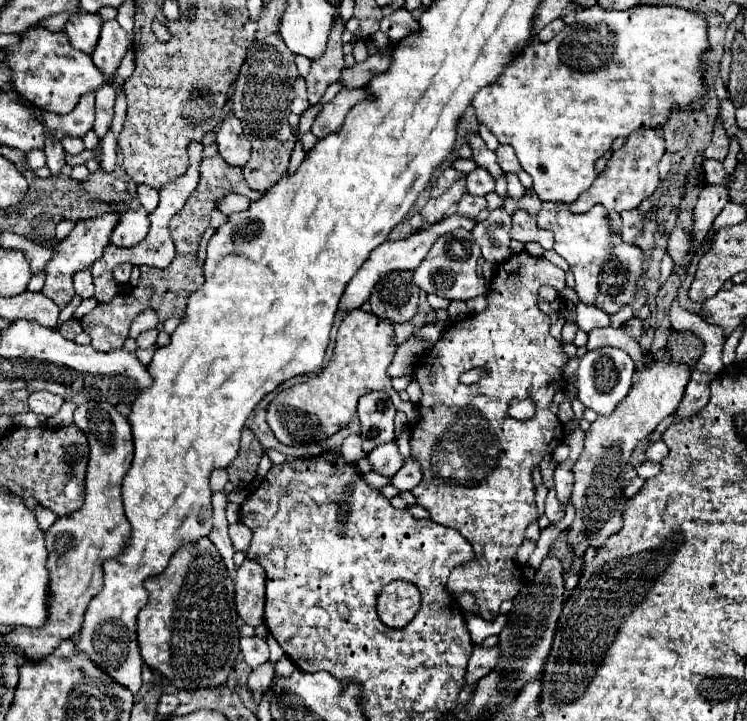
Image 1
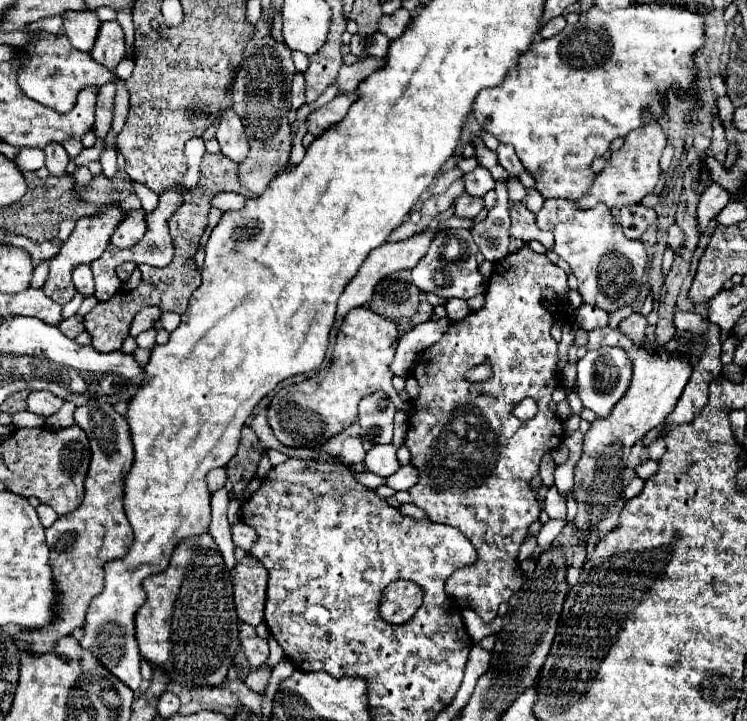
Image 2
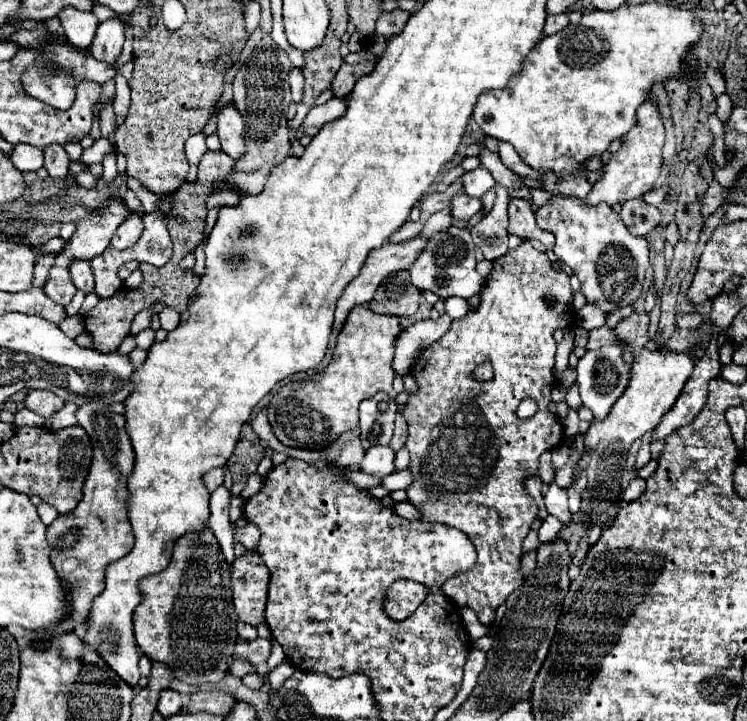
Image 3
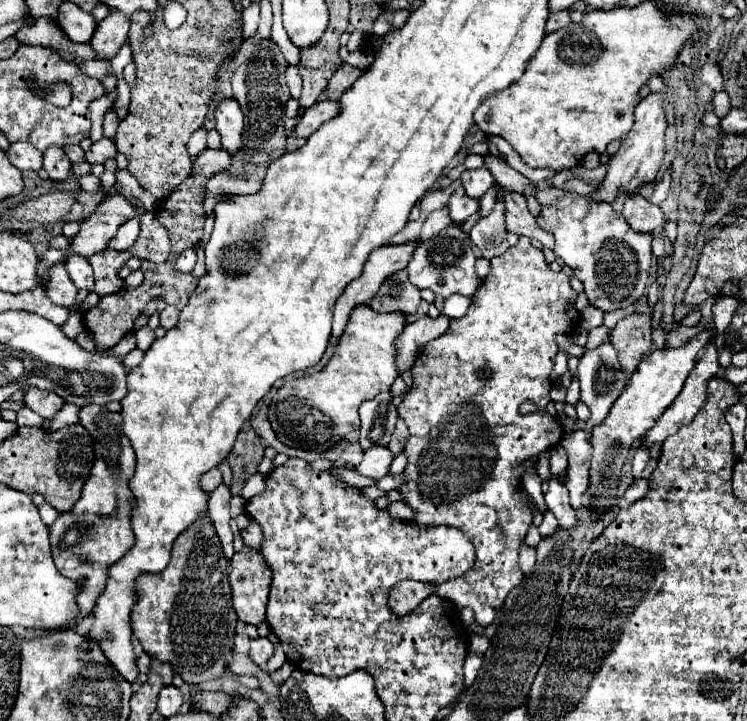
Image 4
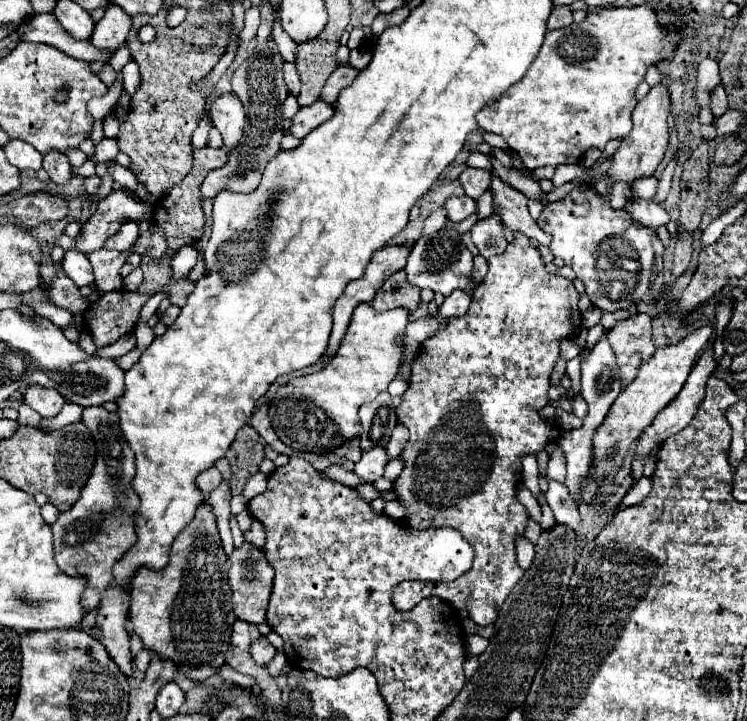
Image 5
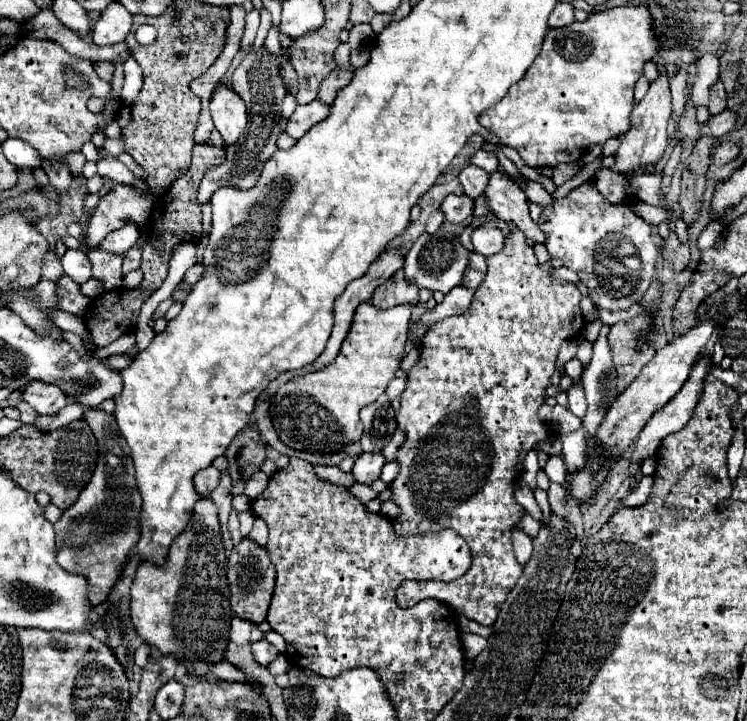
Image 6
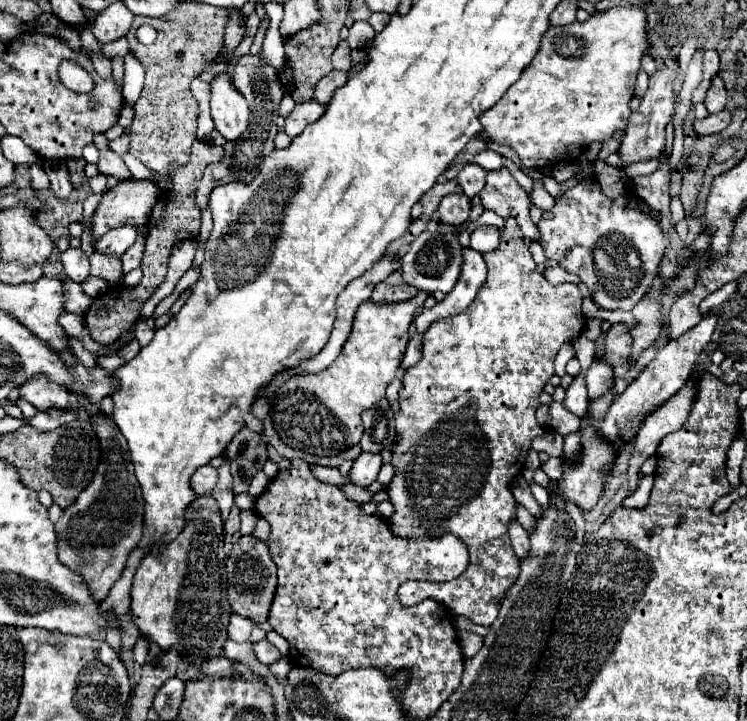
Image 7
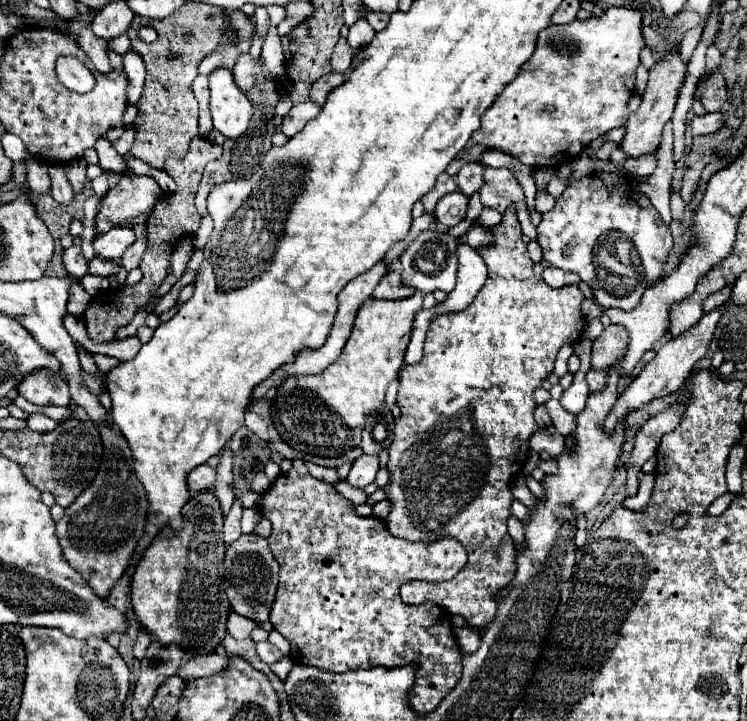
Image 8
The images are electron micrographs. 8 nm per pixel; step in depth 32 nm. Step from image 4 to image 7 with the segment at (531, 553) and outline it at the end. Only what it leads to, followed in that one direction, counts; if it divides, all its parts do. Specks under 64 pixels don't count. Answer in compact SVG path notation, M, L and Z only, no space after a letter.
M512 520L508 528L510 528L508 532L510 532L510 538L512 538L512 546L514 546L516 556L518 556L518 558L524 558L524 556L528 554L528 550L530 550L528 532L520 526L520 522L518 522L518 520Z

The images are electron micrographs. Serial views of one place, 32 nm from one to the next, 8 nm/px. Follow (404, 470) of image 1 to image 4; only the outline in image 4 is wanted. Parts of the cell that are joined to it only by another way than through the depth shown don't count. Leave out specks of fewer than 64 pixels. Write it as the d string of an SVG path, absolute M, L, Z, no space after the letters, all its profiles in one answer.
M400 474L400 476L384 476L384 478L380 478L380 480L376 482L376 486L378 486L380 490L384 490L384 492L388 492L388 490L398 490L400 484L402 484L402 474Z

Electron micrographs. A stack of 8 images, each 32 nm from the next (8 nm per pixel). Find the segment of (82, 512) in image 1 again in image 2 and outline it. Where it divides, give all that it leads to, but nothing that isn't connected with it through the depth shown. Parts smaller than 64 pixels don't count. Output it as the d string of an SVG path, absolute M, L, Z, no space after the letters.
M90 400L76 408L76 424L88 434L92 460L88 476L84 482L84 500L70 512L60 516L50 528L46 528L46 544L50 548L50 566L54 570L54 580L60 592L58 618L48 626L28 634L20 640L28 644L34 654L50 652L60 636L68 636L74 628L84 624L86 610L94 596L104 588L104 564L122 558L132 546L132 526L124 512L124 478L134 462L134 448L128 432L126 418L112 410L112 404Z

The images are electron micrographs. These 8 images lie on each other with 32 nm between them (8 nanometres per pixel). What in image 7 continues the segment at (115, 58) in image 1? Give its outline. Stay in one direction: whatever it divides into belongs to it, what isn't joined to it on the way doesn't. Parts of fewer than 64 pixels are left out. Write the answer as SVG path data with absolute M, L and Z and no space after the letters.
M112 2L108 8L104 8L96 20L94 20L94 36L98 42L106 44L112 40L118 40L128 34L134 14L124 8L124 2Z

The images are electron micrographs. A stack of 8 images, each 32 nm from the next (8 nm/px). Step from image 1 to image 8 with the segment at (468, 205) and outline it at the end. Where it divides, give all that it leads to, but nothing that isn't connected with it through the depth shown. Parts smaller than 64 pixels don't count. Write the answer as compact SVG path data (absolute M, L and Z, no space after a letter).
M452 192L438 200L432 216L438 224L456 226L466 216L466 208L468 208L468 196L464 196L462 192Z

